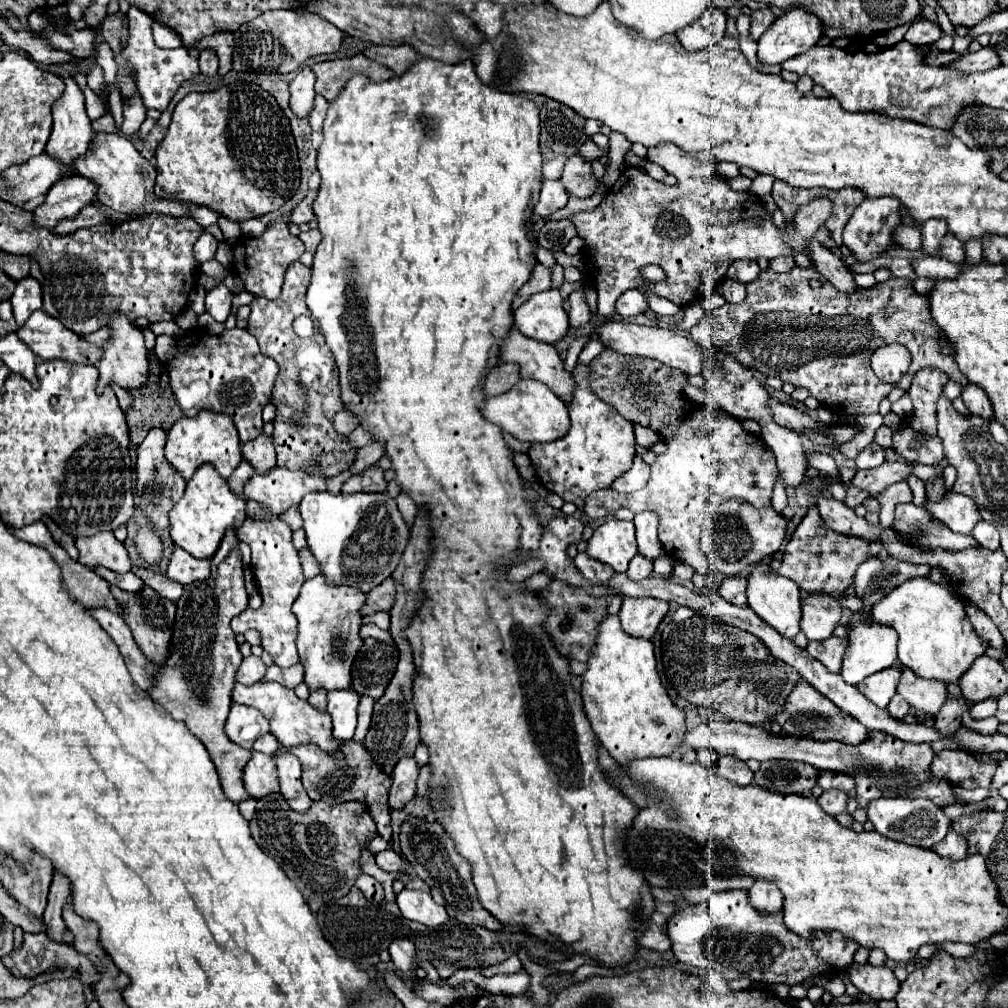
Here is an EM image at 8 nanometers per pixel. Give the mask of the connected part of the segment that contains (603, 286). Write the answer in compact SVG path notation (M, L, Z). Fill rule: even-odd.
M659 144L649 148L647 158L661 164L667 174L673 174L677 186L667 186L653 180L647 172L627 166L599 208L571 216L579 236L585 240L589 278L599 294L597 306L601 316L613 316L617 298L629 288L643 286L677 306L687 306L711 294L725 278L731 262L759 260L761 256L773 260L791 254L791 246L781 242L779 228L773 224L771 212L761 198L757 202L749 192L737 192L731 204L715 206L709 196L711 180L705 178L715 182L717 168L707 152L683 152L675 144ZM647 264L661 266L665 280L647 284L641 278L641 268Z

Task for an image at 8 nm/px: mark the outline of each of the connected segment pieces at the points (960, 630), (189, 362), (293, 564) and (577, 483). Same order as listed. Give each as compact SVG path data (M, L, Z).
M913 578L879 604L873 606L873 618L889 624L899 634L899 660L917 676L937 680L943 684L959 682L959 678L971 668L973 660L983 656L989 644L973 630L963 602L947 584L933 584L927 578Z
M233 328L191 340L185 334L185 338L177 340L177 354L169 362L167 372L183 416L197 416L203 410L227 414L239 432L241 444L255 440L263 430L261 410L271 398L277 362L259 352L257 340L247 330Z
M265 512L263 520L247 518L243 526L237 530L237 538L241 542L247 542L251 548L251 570L257 582L257 590L263 598L263 604L257 610L247 608L241 614L243 620L231 620L231 628L235 634L243 634L249 628L257 630L263 640L263 650L271 654L273 662L281 668L293 666L299 662L299 656L295 648L297 620L295 620L295 614L291 612L291 606L297 600L305 578L303 578L297 550L291 544L291 530L285 522L279 520L279 516Z
M575 366L573 378L577 382L577 390L573 394L573 402L567 404L571 416L569 432L545 444L533 444L529 450L529 458L539 476L539 482L553 494L561 496L565 502L573 502L579 510L583 510L585 496L609 488L613 480L617 480L627 468L631 468L631 460L635 456L635 434L633 422L625 420L615 408L601 402L589 388L589 366Z

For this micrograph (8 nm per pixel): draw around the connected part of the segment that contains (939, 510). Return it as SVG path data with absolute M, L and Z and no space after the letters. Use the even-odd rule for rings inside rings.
M949 492L943 502L935 502L935 504L927 502L925 508L935 518L943 520L943 524L947 524L953 532L959 532L959 534L971 534L975 524L981 520L981 514L975 502L969 496L955 494L955 492Z

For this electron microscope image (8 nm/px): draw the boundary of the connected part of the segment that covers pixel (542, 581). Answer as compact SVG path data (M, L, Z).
M543 572L531 576L529 580L525 580L525 586L529 592L539 592L539 590L545 590L551 582L551 576L543 576Z

